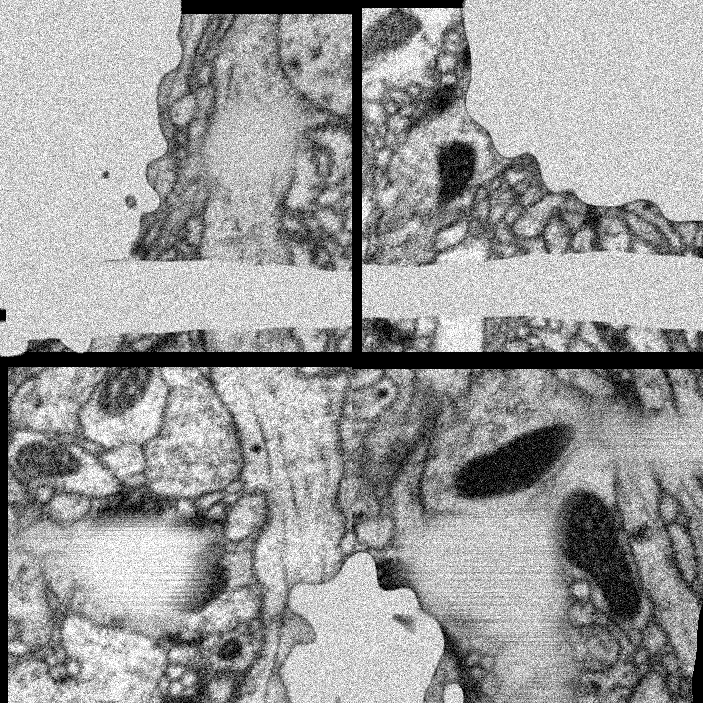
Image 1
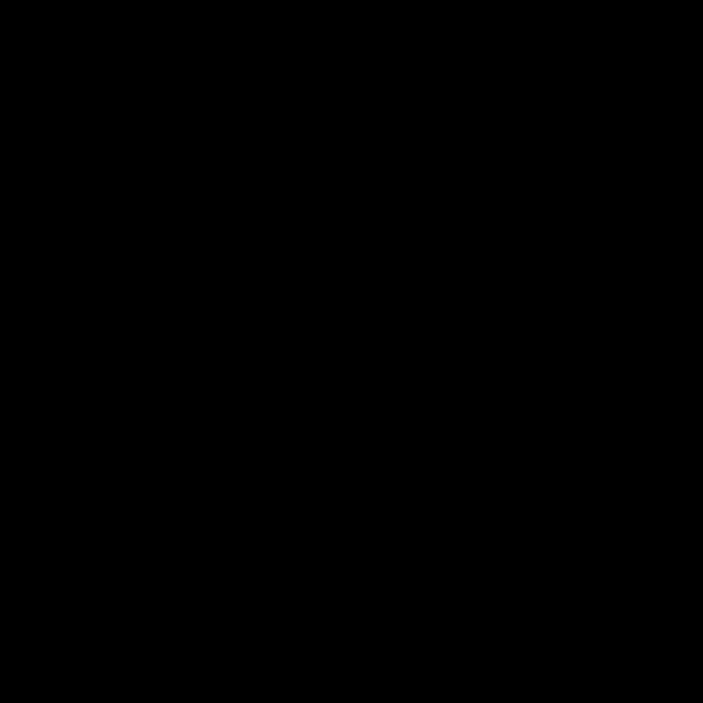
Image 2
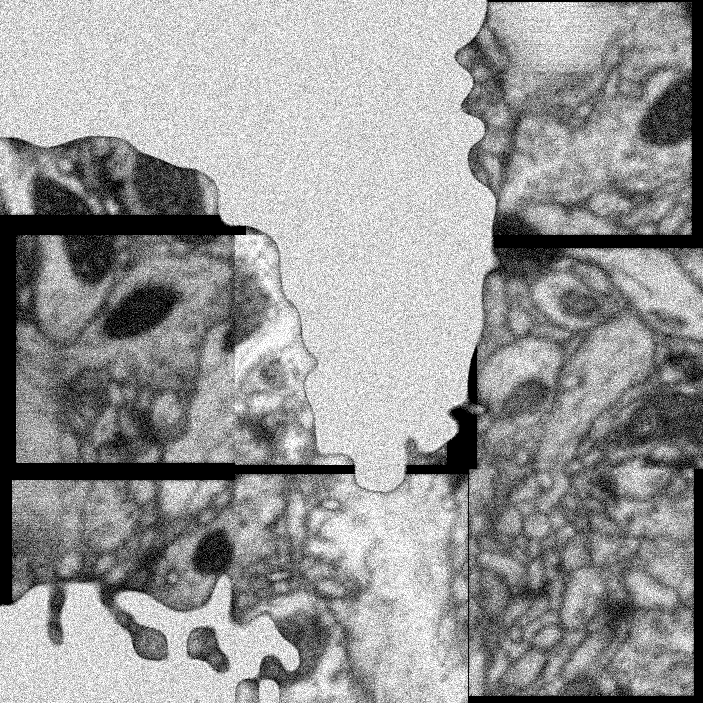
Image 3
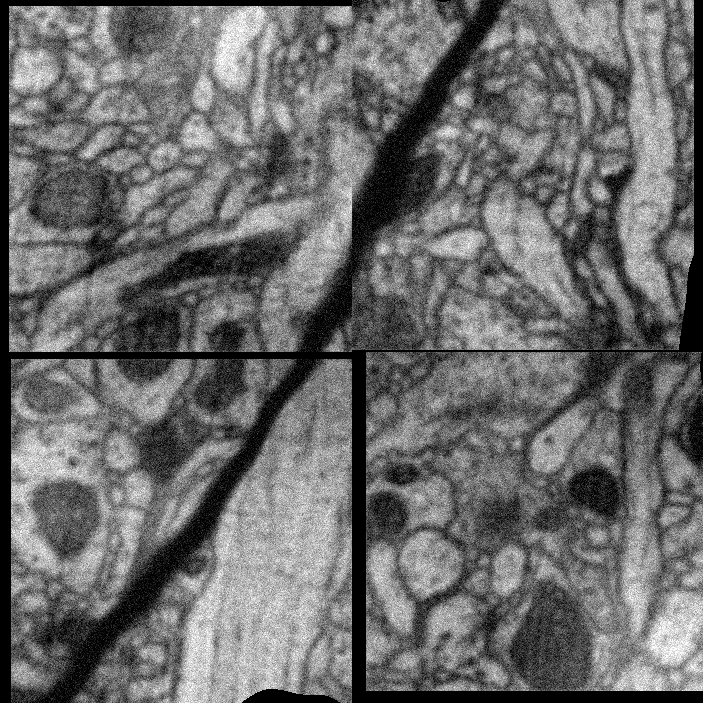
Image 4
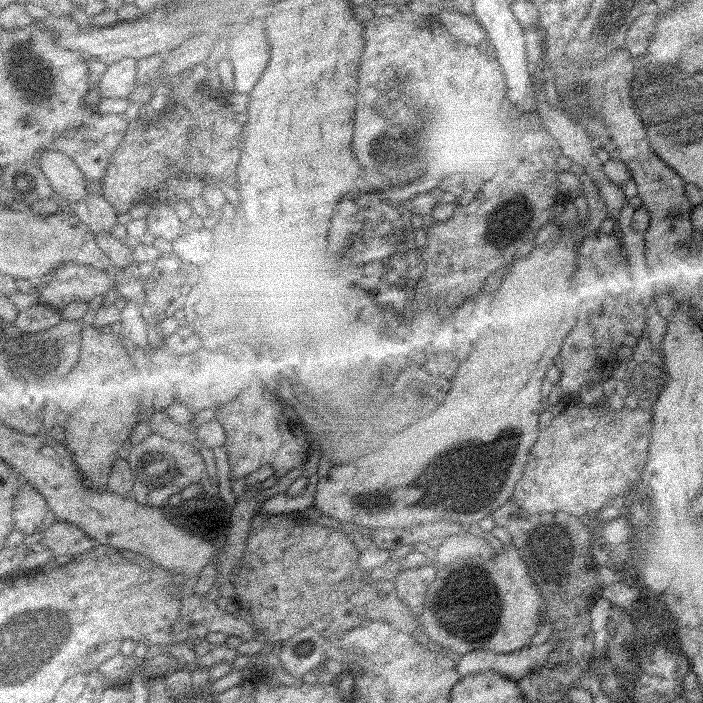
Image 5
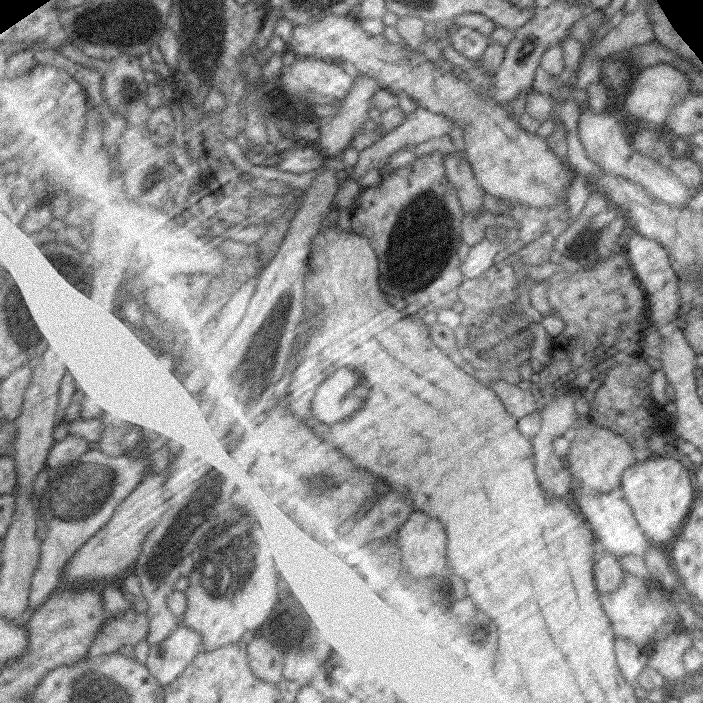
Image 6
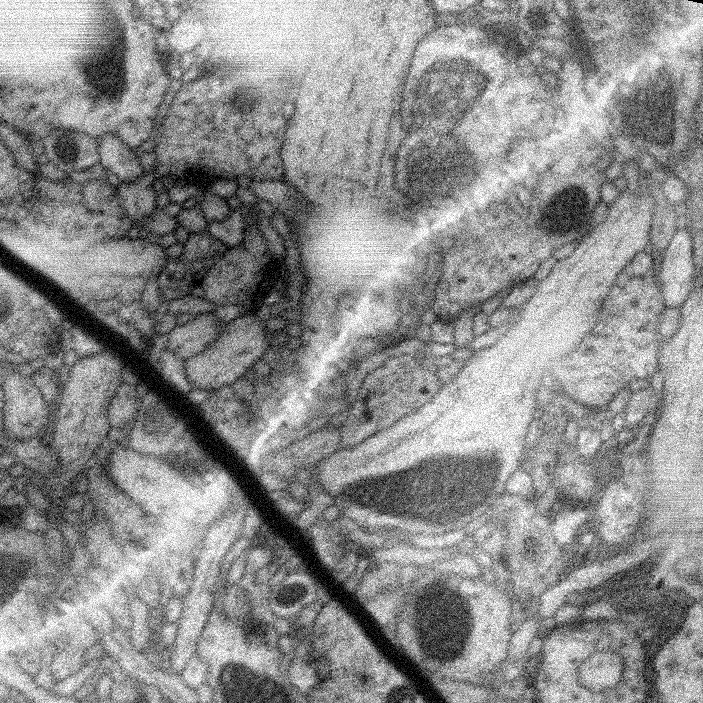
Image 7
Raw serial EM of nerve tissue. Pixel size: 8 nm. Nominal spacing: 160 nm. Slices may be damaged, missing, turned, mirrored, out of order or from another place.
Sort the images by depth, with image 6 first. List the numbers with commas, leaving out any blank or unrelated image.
6, 4, 1, 3, 5, 7

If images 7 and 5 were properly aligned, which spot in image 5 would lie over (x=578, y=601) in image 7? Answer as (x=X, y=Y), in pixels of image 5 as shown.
(x=610, y=580)

